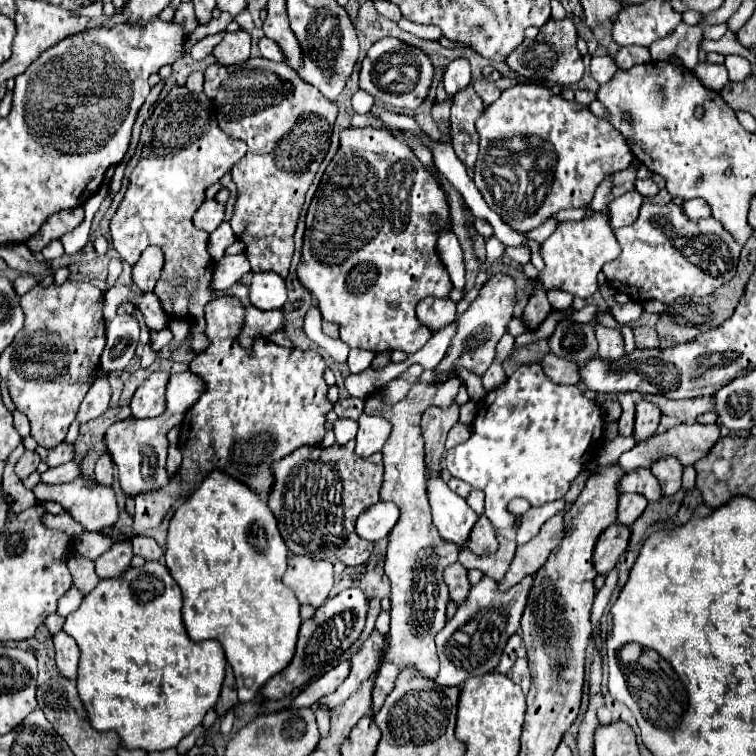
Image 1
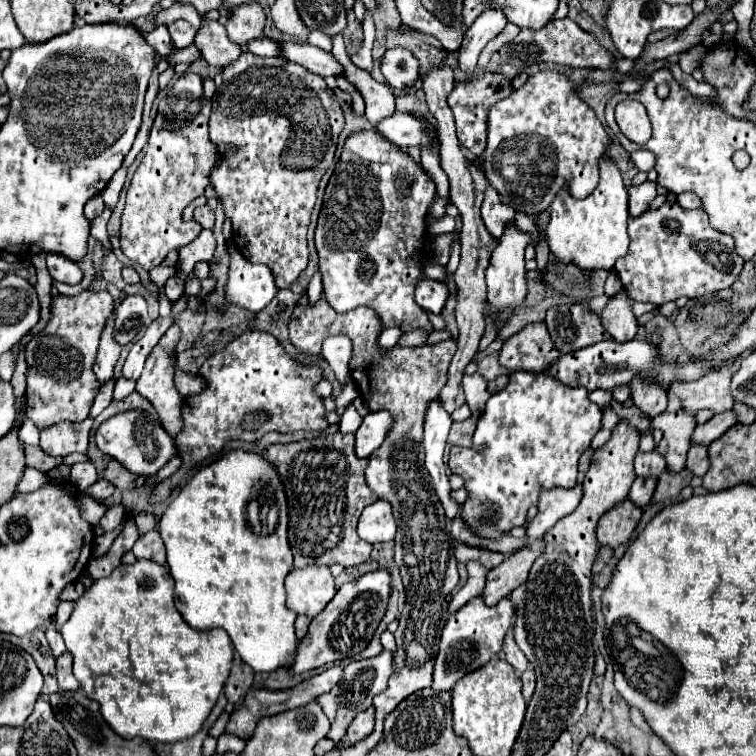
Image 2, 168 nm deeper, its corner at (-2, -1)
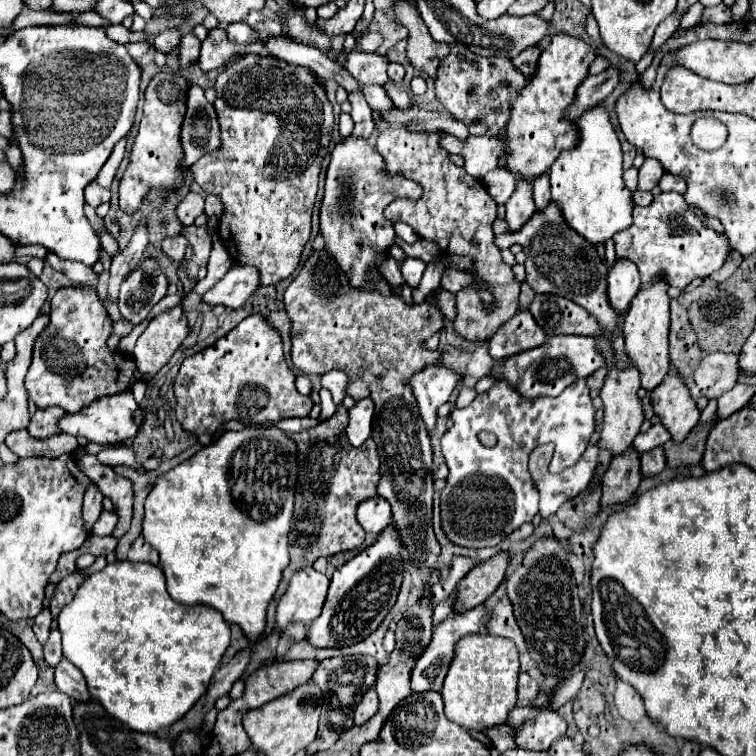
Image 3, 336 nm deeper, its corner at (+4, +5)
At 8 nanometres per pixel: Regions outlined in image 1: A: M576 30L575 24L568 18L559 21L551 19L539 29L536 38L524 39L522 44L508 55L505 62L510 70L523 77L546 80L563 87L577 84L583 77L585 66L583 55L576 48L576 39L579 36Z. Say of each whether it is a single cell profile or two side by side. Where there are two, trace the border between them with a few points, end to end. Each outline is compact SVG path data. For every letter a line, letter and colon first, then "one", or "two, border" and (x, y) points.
A: one

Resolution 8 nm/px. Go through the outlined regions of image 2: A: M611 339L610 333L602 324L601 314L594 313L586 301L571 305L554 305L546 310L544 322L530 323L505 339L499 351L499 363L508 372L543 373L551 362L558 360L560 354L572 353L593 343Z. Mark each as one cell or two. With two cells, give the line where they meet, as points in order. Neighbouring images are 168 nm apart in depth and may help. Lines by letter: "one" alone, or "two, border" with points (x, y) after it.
A: two, border (544, 322), (554, 347), (560, 353)

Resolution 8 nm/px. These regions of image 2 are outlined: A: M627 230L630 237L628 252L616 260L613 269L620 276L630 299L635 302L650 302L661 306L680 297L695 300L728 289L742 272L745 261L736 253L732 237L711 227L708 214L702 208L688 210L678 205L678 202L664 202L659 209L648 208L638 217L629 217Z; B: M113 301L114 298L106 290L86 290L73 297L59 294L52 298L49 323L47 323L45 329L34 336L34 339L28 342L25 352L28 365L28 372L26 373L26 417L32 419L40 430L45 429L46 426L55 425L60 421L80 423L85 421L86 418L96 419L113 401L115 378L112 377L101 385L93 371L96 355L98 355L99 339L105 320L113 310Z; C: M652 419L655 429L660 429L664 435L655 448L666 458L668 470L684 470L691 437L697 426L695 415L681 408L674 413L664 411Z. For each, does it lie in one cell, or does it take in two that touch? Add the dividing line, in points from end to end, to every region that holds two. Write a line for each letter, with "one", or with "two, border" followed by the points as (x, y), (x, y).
A: one
B: two, border (101, 385), (93, 399), (88, 417)
C: one

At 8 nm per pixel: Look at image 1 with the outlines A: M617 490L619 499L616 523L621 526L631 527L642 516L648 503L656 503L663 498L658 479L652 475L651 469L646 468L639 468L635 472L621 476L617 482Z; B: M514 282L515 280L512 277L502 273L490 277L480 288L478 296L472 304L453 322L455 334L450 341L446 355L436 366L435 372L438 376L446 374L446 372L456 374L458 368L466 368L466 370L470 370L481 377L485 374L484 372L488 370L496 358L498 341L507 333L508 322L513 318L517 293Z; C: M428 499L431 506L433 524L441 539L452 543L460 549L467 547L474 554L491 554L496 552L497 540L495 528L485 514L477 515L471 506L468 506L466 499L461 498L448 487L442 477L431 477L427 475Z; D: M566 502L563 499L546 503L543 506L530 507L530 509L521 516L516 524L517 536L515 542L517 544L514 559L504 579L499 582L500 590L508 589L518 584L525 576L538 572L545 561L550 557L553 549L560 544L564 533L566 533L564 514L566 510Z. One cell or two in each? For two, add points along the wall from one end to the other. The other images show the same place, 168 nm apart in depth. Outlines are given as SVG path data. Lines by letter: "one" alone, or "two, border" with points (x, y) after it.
A: two, border (619, 493), (626, 492), (642, 495), (649, 502)
B: one
C: two, border (479, 515), (471, 530), (467, 546)
D: two, border (564, 511), (562, 510), (552, 515), (533, 537), (525, 543), (517, 545)

